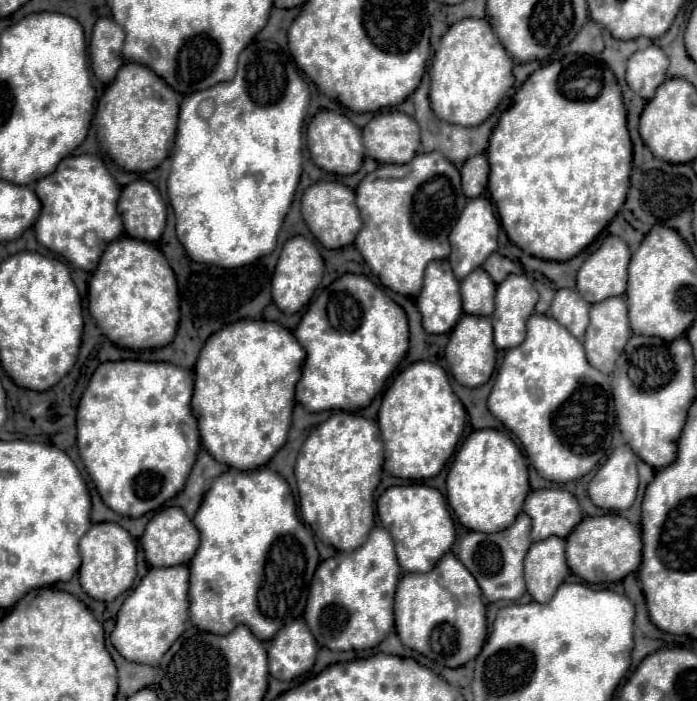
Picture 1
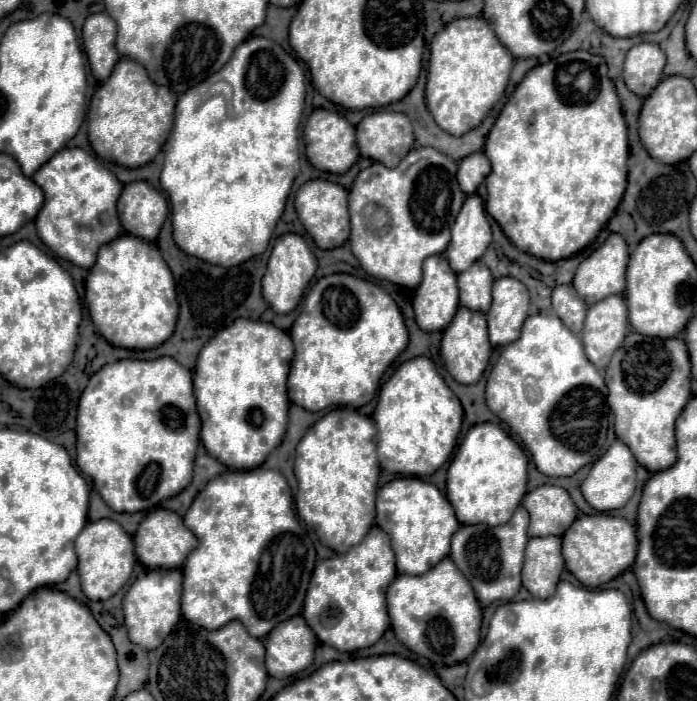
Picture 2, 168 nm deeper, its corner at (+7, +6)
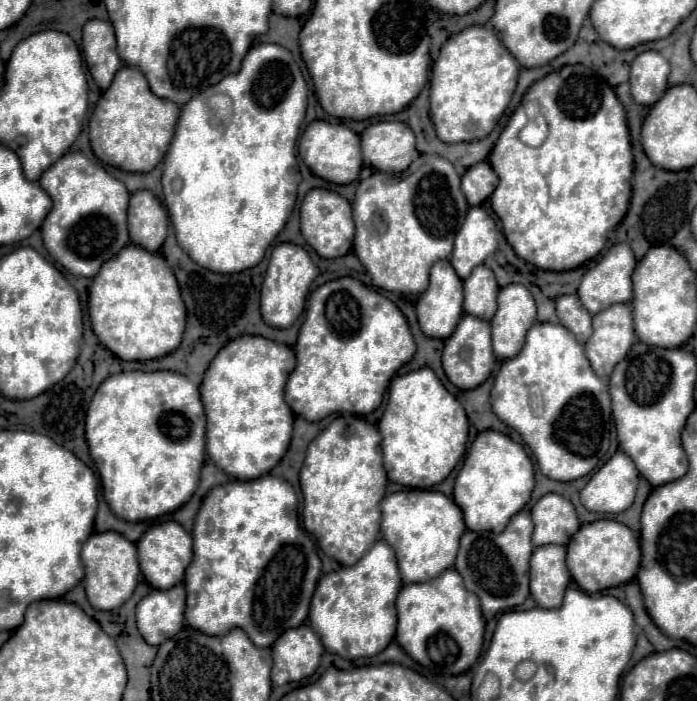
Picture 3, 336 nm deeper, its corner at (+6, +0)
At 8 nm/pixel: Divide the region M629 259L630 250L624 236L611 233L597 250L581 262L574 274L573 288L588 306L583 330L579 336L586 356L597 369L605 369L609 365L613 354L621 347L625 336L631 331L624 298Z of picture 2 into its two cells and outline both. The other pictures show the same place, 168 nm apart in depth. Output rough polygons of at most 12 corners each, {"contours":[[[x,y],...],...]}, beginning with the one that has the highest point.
{"contours":[[[611,233],[572,282],[587,306],[624,294],[630,250]],[[624,294],[588,306],[579,336],[605,369],[630,331]]]}

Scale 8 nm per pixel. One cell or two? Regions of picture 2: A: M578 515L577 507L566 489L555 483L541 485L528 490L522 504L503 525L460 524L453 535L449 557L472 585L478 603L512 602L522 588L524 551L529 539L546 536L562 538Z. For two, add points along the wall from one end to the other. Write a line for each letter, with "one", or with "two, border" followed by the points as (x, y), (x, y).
A: two, border (522, 504), (529, 516), (527, 534), (530, 537)

